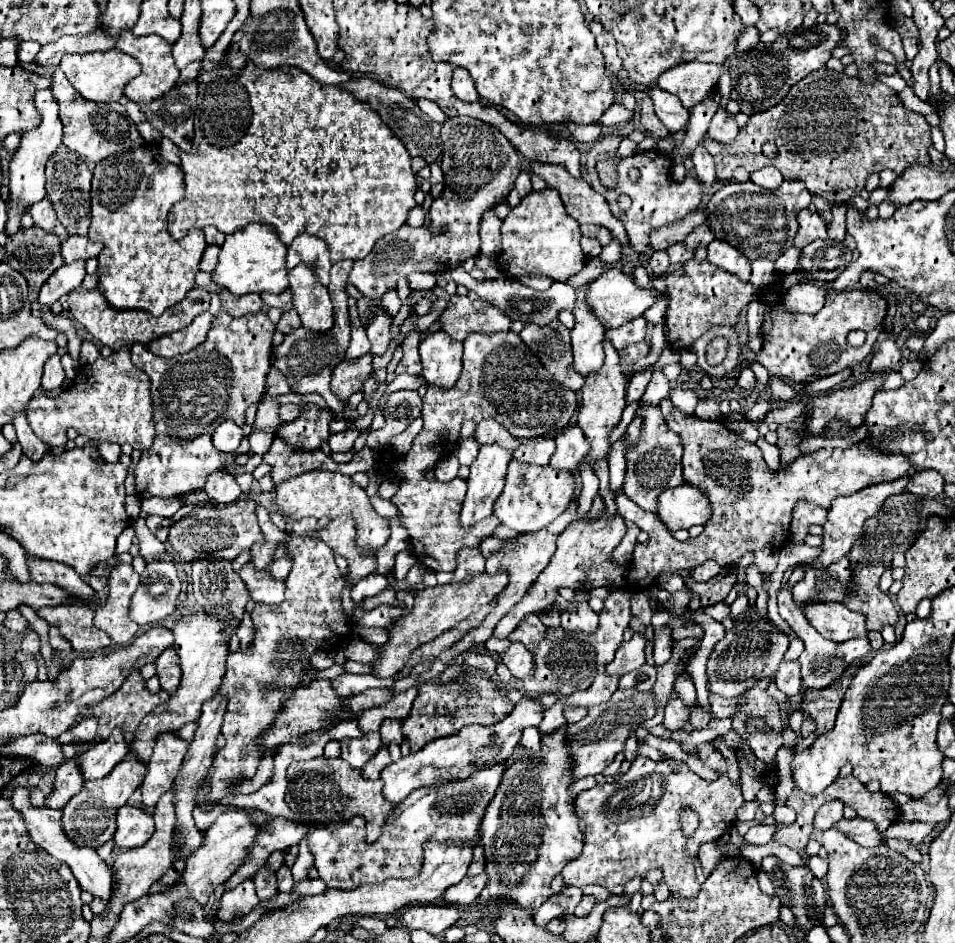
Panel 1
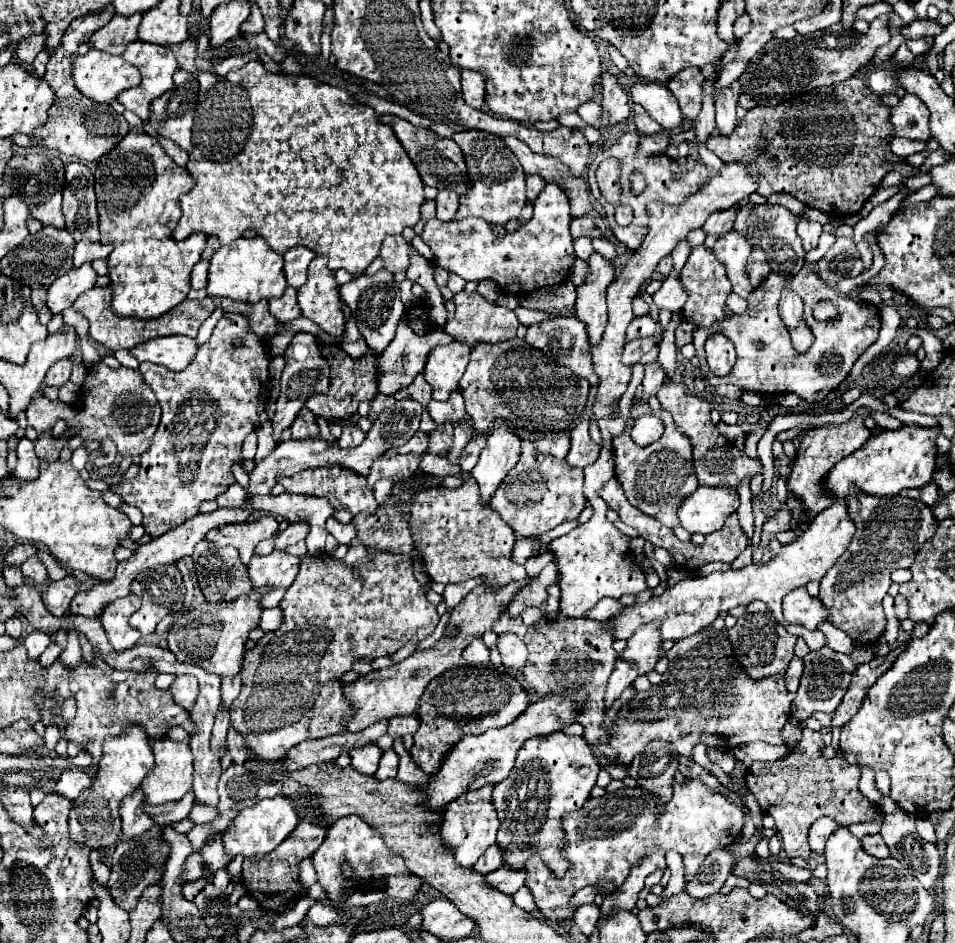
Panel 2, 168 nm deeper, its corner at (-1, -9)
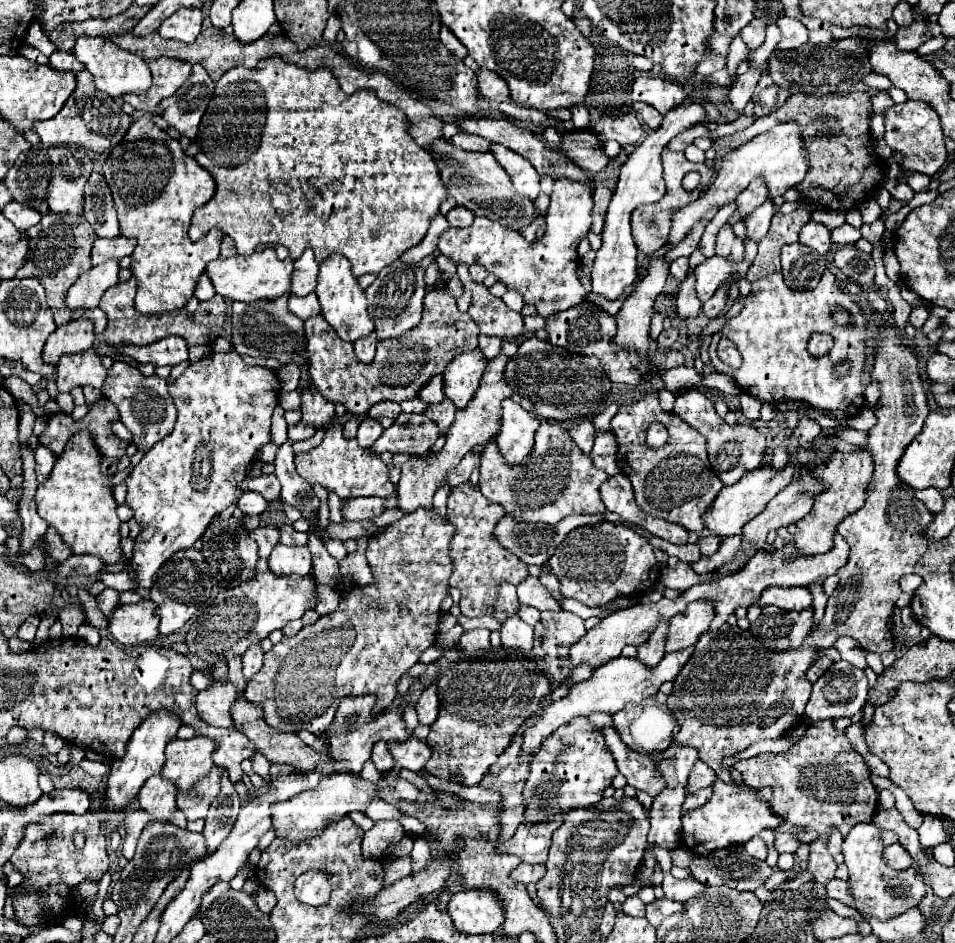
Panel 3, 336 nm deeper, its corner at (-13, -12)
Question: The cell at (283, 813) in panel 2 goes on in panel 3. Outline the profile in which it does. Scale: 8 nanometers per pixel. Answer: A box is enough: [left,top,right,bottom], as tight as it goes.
[272,772,438,842]

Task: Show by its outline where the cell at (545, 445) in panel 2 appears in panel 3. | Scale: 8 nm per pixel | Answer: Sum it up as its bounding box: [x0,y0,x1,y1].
[568,422,594,454]

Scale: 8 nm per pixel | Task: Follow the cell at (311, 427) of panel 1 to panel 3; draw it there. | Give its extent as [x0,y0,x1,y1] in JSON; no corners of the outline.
[304,290,480,416]

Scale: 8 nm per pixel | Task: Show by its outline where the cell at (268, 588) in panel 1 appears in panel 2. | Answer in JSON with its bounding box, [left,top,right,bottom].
[248,551,300,589]

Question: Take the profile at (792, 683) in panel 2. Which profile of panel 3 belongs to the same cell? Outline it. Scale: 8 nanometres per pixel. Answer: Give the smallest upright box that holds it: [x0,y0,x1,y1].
[806,658,832,684]

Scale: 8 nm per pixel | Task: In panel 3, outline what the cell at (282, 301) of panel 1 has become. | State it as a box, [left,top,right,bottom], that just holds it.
[288,292,320,320]

